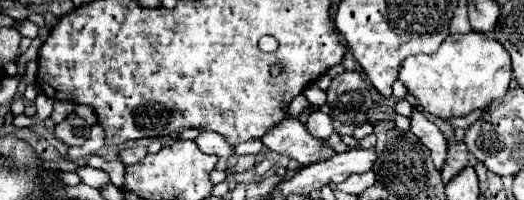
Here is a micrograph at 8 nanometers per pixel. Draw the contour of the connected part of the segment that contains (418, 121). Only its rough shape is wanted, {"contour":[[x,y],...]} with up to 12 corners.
{"contour":[[416,107],[410,129],[430,149],[438,169],[446,159],[448,143],[440,129]]}

